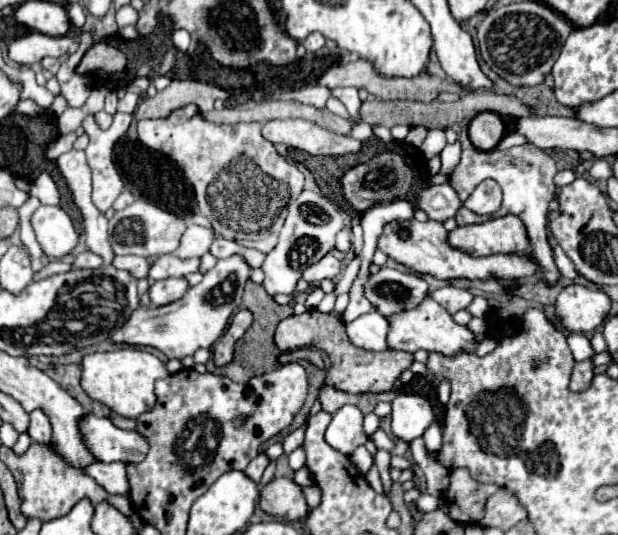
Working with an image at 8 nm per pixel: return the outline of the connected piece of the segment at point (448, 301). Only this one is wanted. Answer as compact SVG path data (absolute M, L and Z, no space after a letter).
M445 286L445 288L439 288L435 292L431 292L431 298L435 302L439 302L449 314L455 314L457 310L463 310L471 304L473 300L473 294L465 288L455 288L455 286Z

